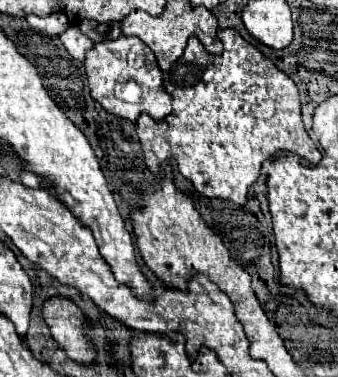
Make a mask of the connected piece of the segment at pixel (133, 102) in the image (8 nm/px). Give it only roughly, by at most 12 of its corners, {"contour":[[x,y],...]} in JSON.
{"contour":[[119,36],[89,48],[91,96],[113,116],[163,120],[153,52]]}

